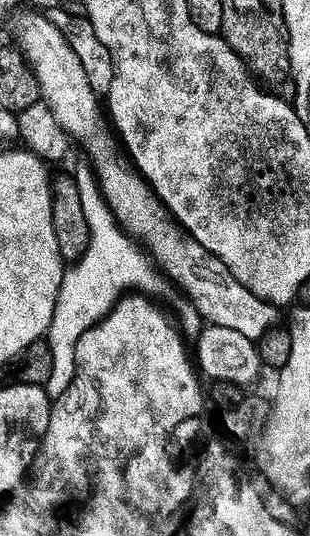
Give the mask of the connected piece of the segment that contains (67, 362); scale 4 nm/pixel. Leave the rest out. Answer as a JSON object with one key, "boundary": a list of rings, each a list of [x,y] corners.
{"boundary":[[[80,164],[75,171],[73,170],[72,177],[76,181],[86,222],[88,222],[88,228],[90,229],[90,247],[78,262],[73,263],[67,269],[60,288],[56,312],[52,316],[52,324],[48,335],[50,351],[52,352],[52,380],[48,387],[51,399],[64,396],[64,392],[72,384],[75,371],[74,346],[80,340],[80,336],[84,336],[84,332],[93,328],[102,319],[107,318],[119,298],[127,292],[137,292],[151,300],[163,300],[162,298],[170,298],[173,294],[176,294],[175,287],[171,285],[166,275],[159,271],[149,253],[145,249],[139,248],[139,245],[130,235],[115,222],[114,213],[107,206],[106,199],[102,196],[95,169],[92,166],[90,168],[86,164]]]}

